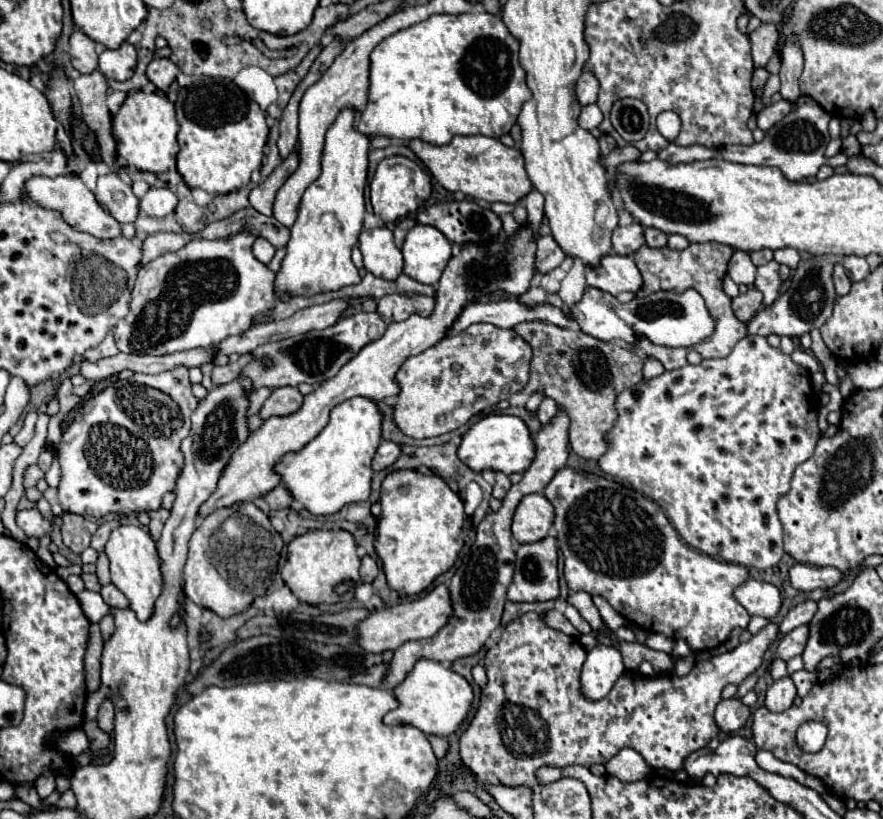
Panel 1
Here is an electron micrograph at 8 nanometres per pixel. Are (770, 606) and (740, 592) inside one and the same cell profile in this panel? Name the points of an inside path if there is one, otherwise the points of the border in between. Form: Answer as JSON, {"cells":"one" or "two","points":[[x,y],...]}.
{"cells":"one","points":[[765,596]]}

